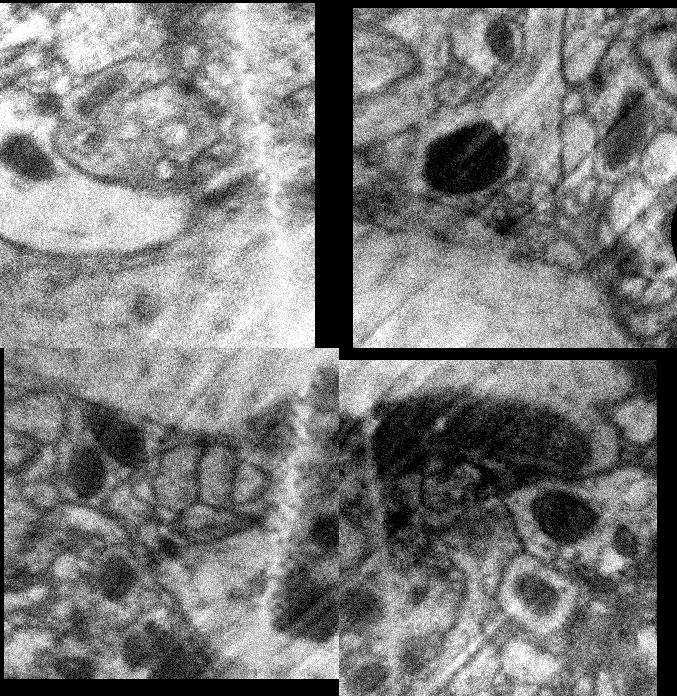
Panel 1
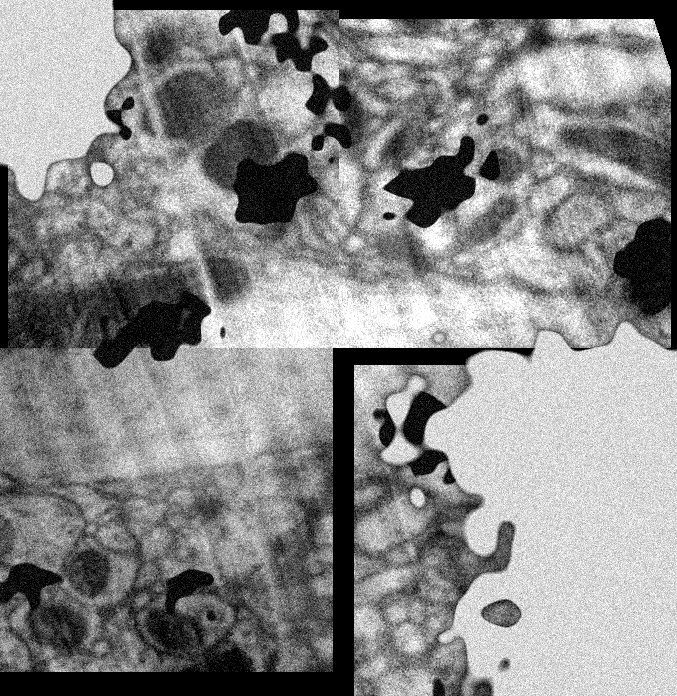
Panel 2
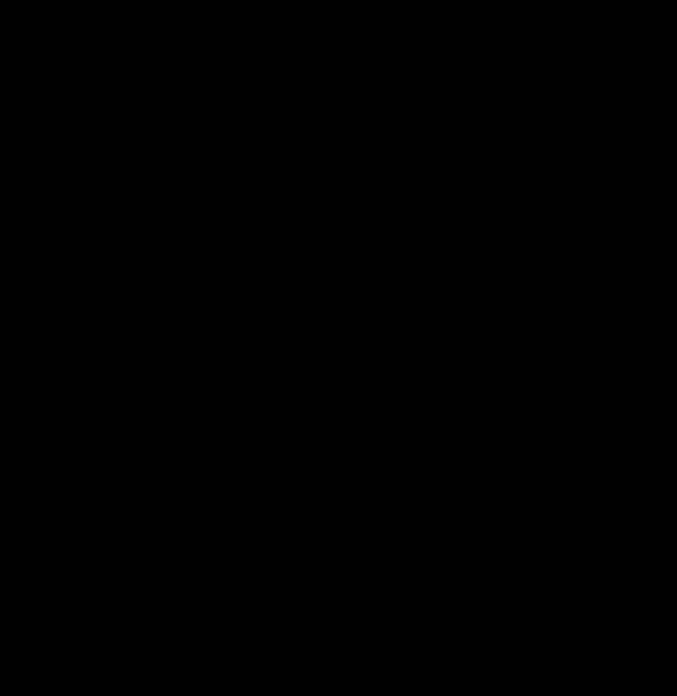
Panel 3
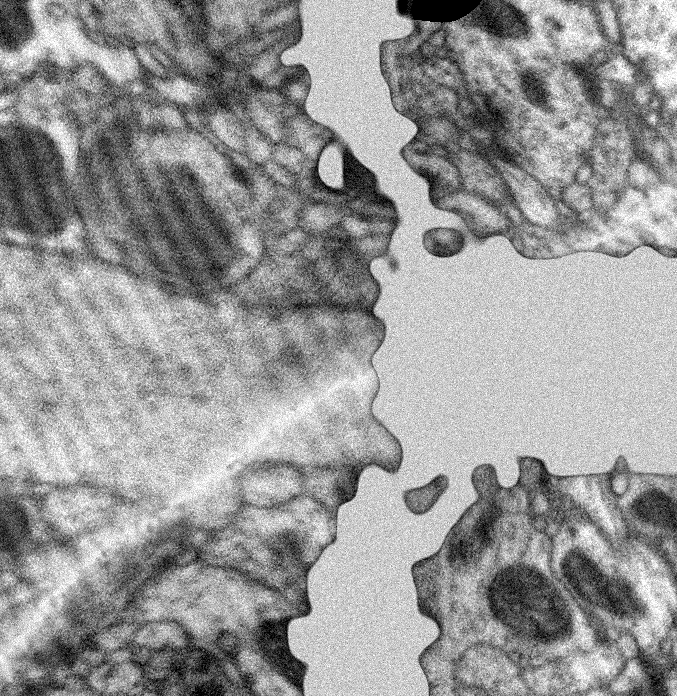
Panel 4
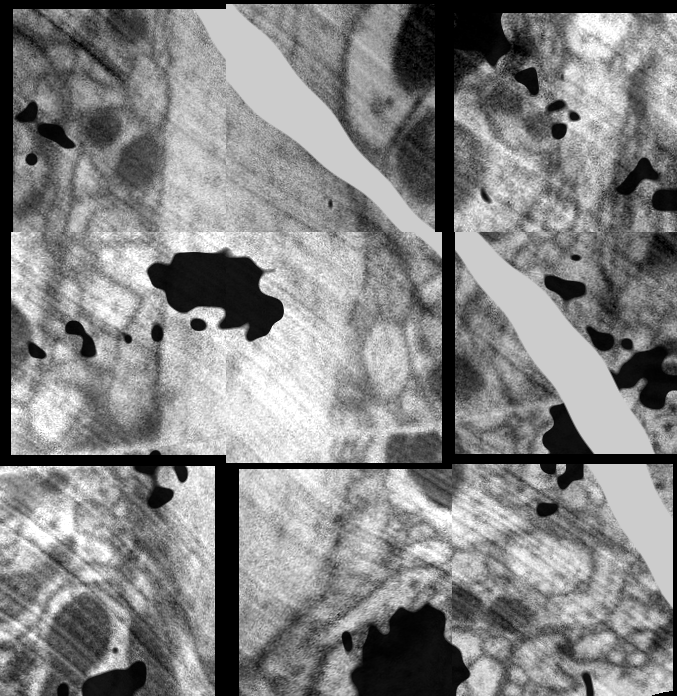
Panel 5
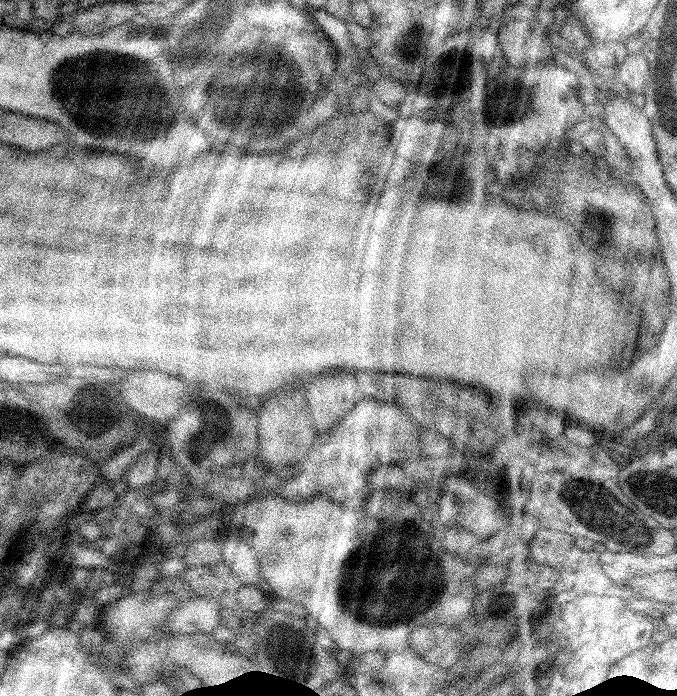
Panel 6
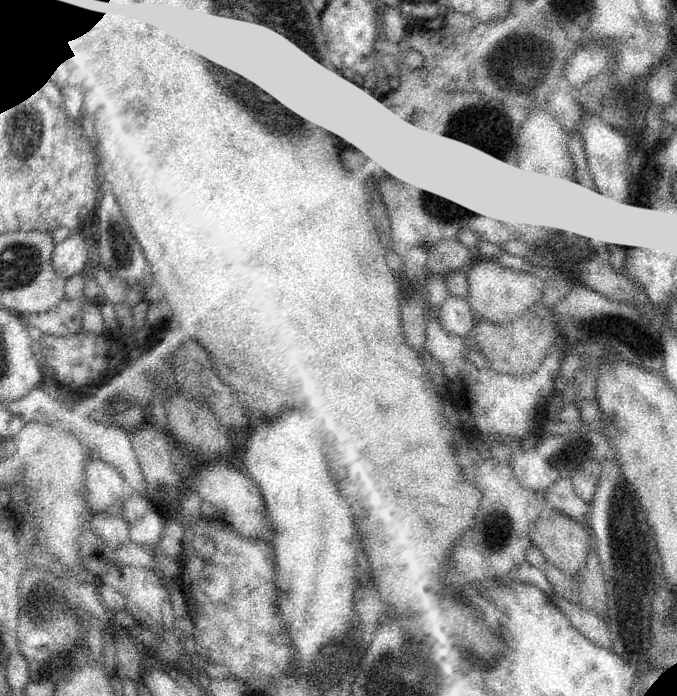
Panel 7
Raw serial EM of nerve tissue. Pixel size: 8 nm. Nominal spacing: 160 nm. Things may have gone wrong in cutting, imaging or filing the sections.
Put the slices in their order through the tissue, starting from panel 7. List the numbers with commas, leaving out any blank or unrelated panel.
7, 2, 1, 5, 6, 4

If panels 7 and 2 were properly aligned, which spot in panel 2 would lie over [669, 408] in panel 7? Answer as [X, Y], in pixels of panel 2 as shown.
[516, 67]

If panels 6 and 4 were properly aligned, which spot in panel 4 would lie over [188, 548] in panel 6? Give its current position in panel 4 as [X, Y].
[107, 627]

